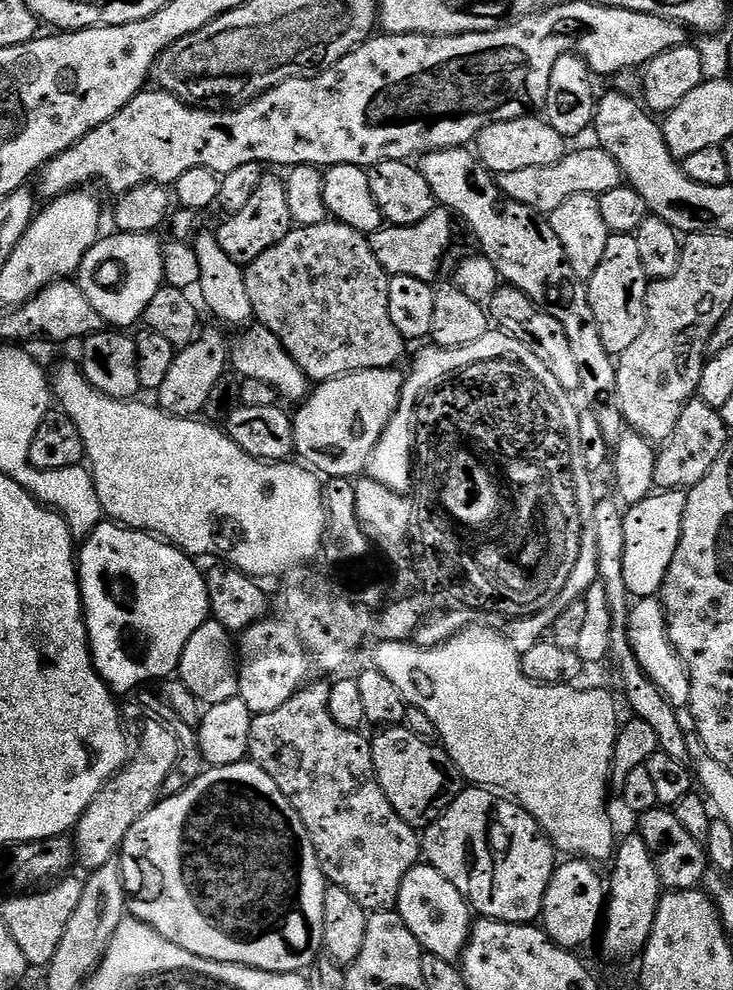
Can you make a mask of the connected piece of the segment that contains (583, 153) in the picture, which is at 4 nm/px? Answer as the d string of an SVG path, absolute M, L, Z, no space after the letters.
M599 146L591 147L576 148L573 152L572 149L565 151L561 160L550 166L526 166L526 170L505 172L498 180L500 191L504 193L507 199L520 202L522 206L530 206L533 213L551 214L554 210L558 210L558 206L562 206L562 202L566 202L566 198L574 198L574 194L590 194L599 198L602 194L606 194L606 190L621 187L625 183L625 178L618 162L614 162L614 158L606 149Z

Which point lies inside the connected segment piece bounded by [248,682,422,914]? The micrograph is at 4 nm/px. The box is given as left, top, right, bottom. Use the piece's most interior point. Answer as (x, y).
(364, 847)

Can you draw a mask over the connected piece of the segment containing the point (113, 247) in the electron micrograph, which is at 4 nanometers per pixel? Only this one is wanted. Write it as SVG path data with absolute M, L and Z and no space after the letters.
M117 231L114 236L105 235L82 258L78 271L78 283L82 294L90 298L90 306L102 314L105 325L116 330L128 330L131 324L140 324L144 319L146 306L158 294L160 288L165 287L164 283L164 250L162 240L156 234L149 233L126 233Z

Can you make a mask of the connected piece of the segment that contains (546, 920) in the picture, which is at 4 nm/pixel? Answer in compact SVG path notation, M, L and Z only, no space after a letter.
M568 858L557 863L554 874L550 878L550 886L546 886L546 898L542 902L539 923L545 934L559 948L581 950L592 939L597 939L598 929L602 924L602 913L606 908L606 880L600 877L595 863L583 858Z

